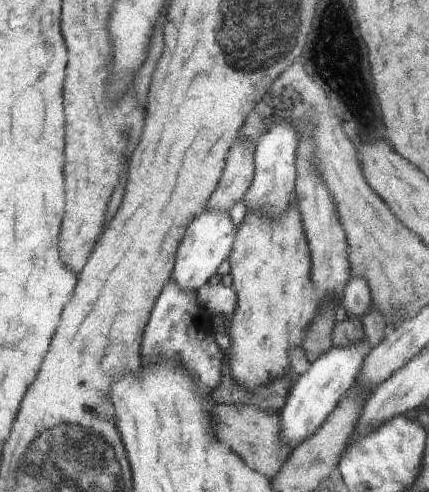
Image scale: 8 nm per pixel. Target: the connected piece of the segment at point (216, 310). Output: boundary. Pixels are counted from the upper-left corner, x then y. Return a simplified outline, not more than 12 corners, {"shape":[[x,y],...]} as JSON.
{"shape":[[206,284],[197,298],[213,316],[230,317],[237,304],[232,287]]}

